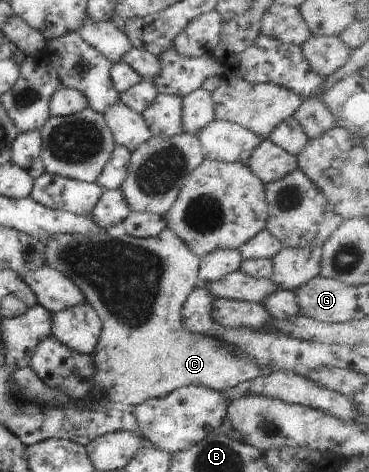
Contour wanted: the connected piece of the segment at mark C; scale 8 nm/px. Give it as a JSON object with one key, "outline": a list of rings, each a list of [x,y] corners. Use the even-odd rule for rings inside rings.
{"outline":[[[165,227],[158,237],[151,238],[136,238],[127,233],[115,239],[56,235],[43,244],[46,265],[70,277],[99,315],[101,338],[90,356],[90,372],[94,372],[94,393],[98,387],[98,393],[108,397],[112,405],[120,408],[140,405],[142,401],[166,397],[168,393],[189,385],[206,387],[222,394],[241,383],[267,376],[274,371],[270,367],[256,365],[250,355],[234,347],[231,349],[226,341],[216,336],[192,333],[182,323],[182,307],[188,295],[202,284],[198,275],[200,258],[188,249],[188,245],[170,227]]]}

